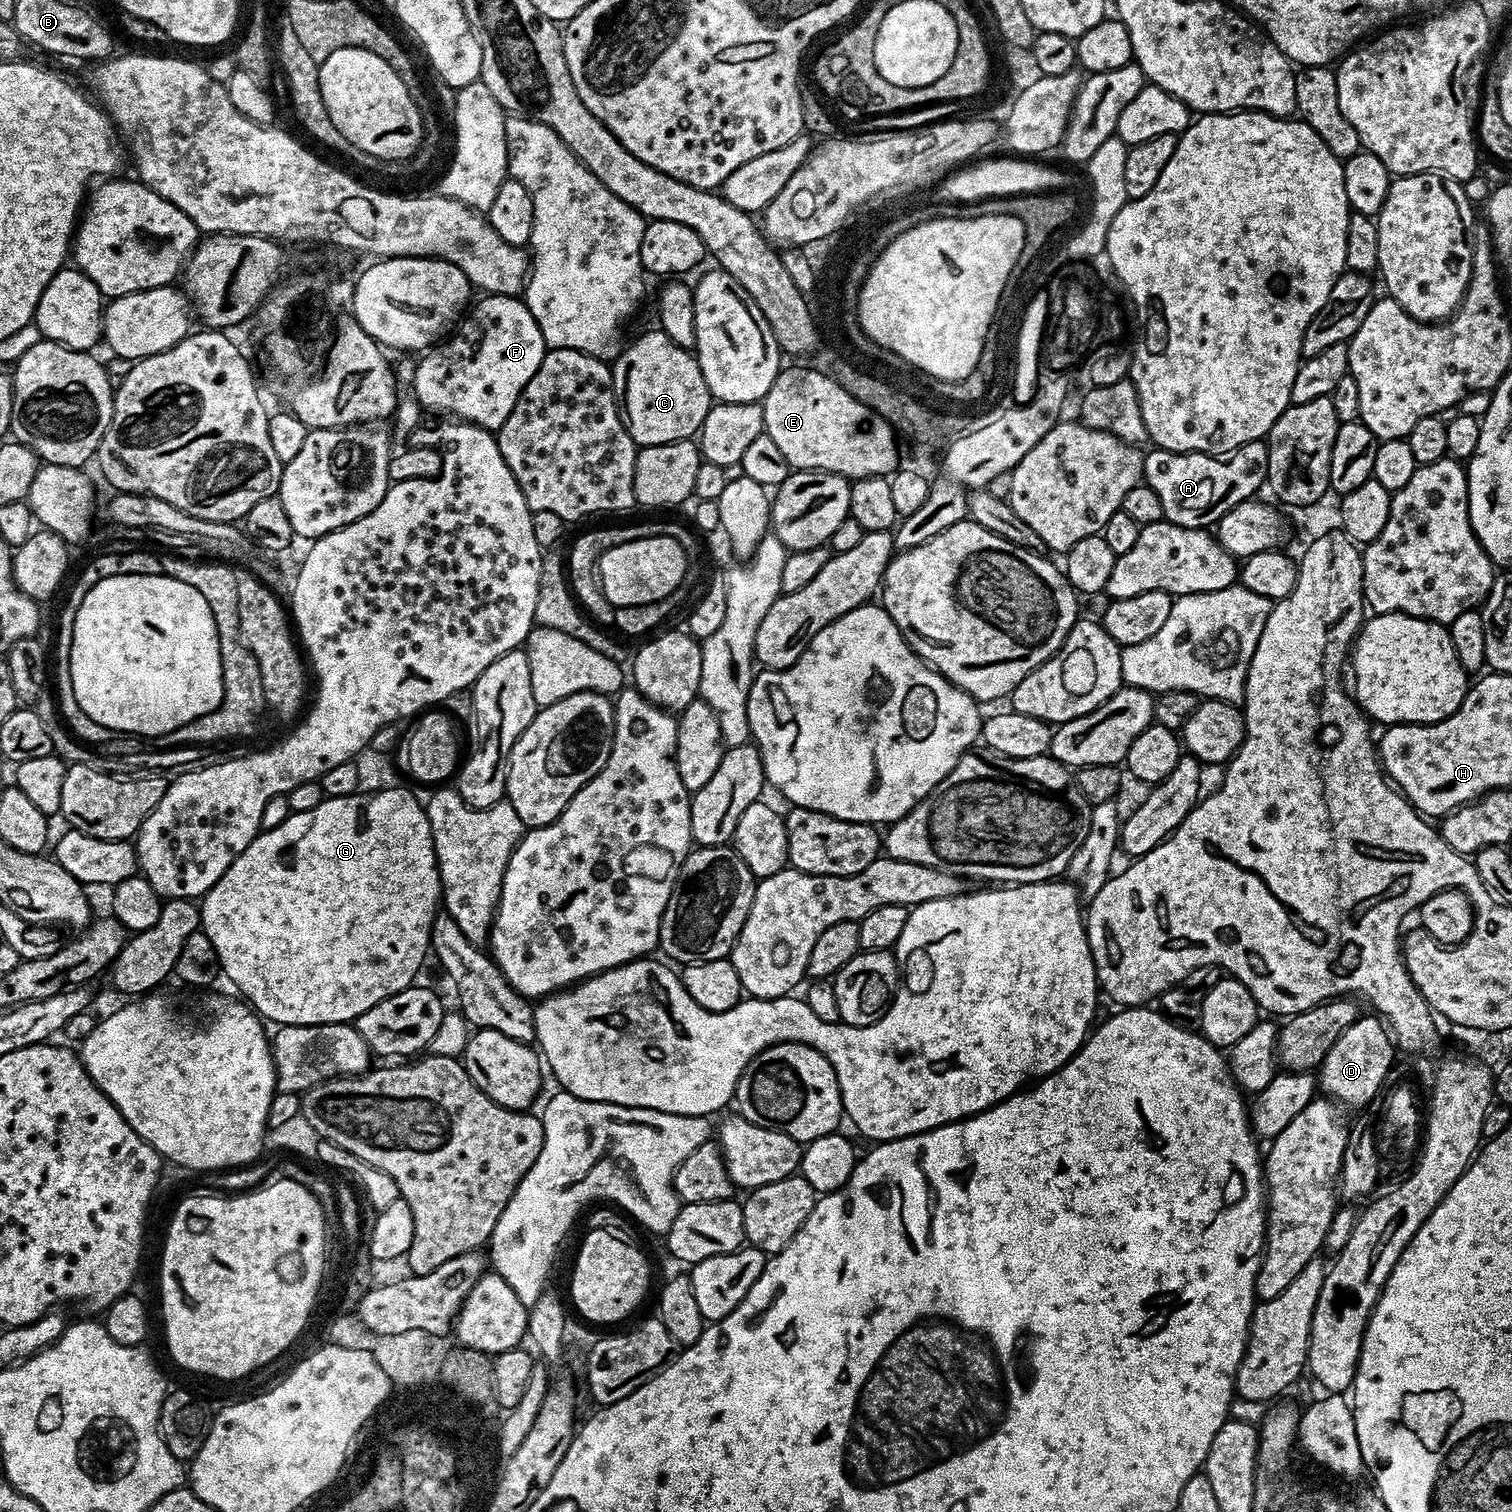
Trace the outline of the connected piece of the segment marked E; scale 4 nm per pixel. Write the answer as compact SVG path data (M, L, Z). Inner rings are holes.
M812 366L785 367L762 403L764 431L782 449L789 469L833 472L855 482L867 476L888 476L901 463L892 425L858 402L827 372Z

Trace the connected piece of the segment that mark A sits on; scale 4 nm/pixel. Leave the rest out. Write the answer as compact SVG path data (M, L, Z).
M1264 440L1246 442L1235 452L1221 458L1207 452L1171 452L1153 447L1144 458L1143 483L1158 494L1164 519L1183 528L1203 528L1215 525L1238 502L1253 499L1266 484L1268 446Z

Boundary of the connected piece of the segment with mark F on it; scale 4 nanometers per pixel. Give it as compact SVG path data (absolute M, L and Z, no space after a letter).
M484 294L479 298L481 300L477 299L471 305L470 311L456 325L451 335L427 349L415 361L410 388L425 413L444 412L440 414L448 418L467 420L470 424L496 434L506 418L510 418L510 410L514 410L514 402L518 402L526 382L530 382L530 378L538 374L546 345L542 330L538 330L538 322L534 322L534 314L530 314L523 299L491 294Z

